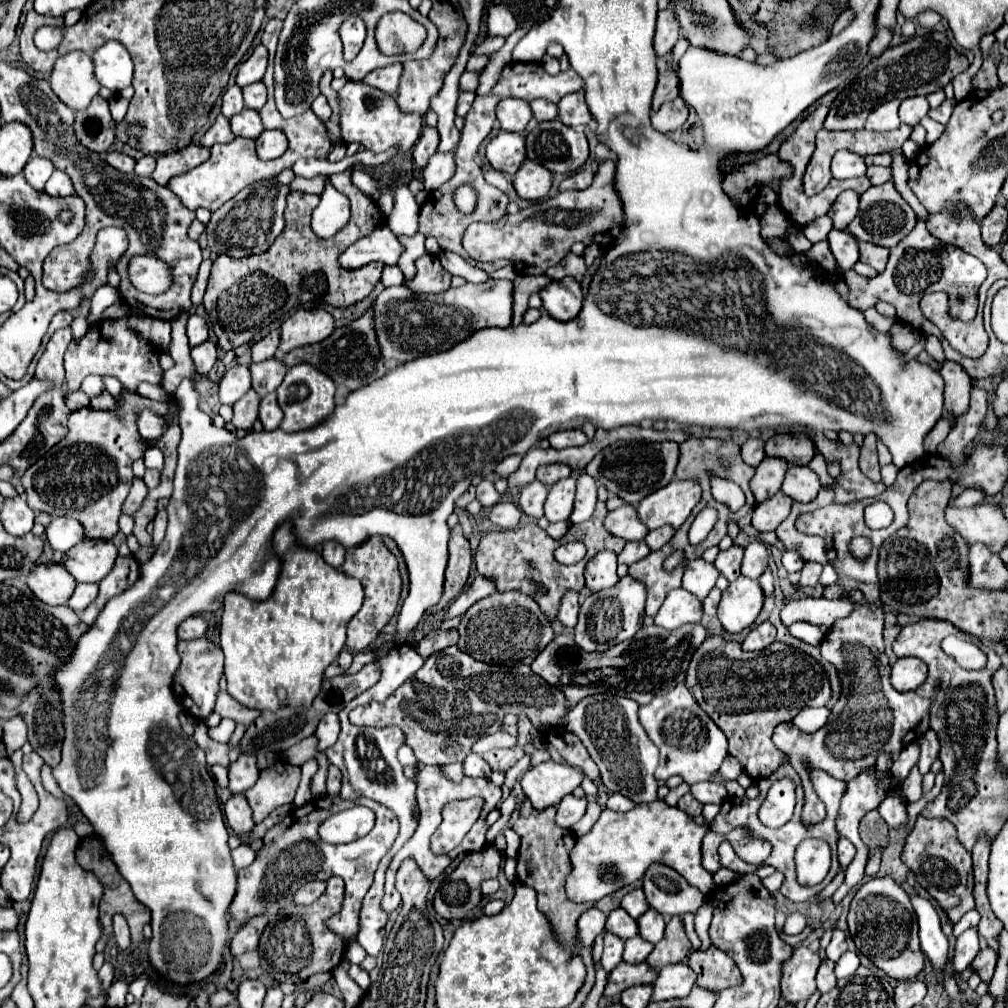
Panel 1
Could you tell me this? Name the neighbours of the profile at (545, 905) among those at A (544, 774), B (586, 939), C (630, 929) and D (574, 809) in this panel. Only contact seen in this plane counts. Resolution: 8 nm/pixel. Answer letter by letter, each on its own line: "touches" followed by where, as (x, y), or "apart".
A: touches (538, 808)
B: touches (576, 925)
C: apart
D: touches (557, 824)

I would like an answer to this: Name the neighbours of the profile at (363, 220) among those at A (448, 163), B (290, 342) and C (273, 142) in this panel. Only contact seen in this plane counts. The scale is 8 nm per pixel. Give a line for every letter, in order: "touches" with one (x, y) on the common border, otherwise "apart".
A: apart
B: touches (293, 313)
C: apart

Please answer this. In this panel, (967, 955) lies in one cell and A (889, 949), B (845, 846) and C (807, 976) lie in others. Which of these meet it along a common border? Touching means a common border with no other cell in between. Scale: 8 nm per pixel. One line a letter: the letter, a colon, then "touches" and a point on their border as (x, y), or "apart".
A: apart
B: apart
C: apart

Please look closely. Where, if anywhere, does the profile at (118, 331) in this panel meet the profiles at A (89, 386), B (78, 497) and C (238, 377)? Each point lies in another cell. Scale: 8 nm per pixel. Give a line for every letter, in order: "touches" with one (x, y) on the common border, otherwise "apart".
A: touches (89, 374)
B: touches (129, 389)
C: apart

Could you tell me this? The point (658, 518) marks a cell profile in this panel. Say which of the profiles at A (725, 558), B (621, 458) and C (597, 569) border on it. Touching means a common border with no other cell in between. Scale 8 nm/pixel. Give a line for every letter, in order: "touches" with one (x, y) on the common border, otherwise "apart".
A: apart
B: touches (654, 492)
C: apart

